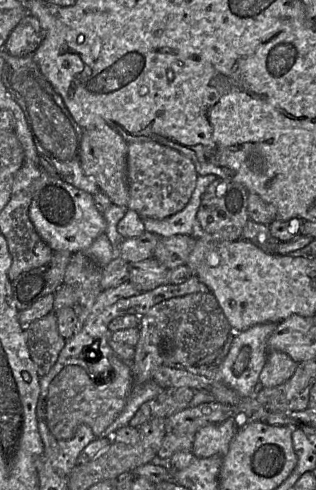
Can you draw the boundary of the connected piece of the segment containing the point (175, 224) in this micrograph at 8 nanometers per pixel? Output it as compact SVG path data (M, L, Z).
M212 174L198 175L196 186L187 205L181 211L164 219L142 218L145 231L155 233L161 237L171 237L174 235L192 236L201 197L207 186L216 179L217 177Z

